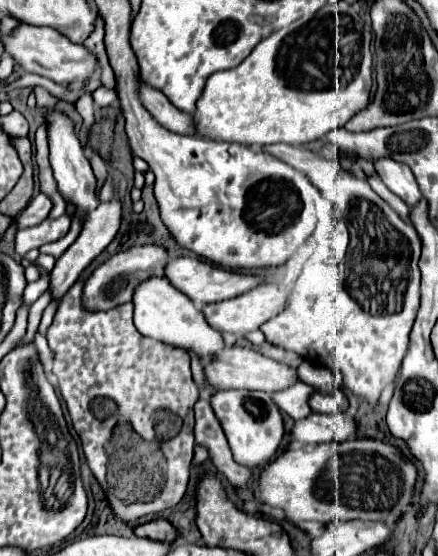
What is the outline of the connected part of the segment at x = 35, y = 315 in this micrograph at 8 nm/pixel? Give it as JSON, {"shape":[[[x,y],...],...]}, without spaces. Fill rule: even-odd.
{"shape":[[[47,289],[44,292],[44,294],[30,307],[26,334],[17,343],[16,346],[34,341],[34,336],[38,330],[43,311],[50,304],[50,302],[51,302],[51,294],[50,290]]]}

